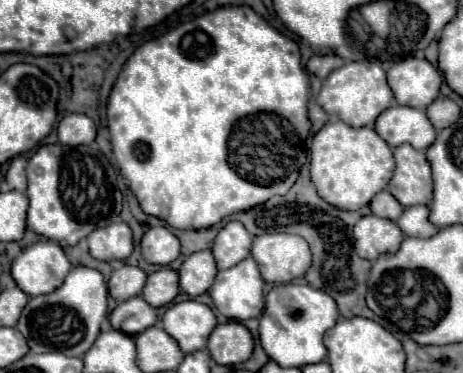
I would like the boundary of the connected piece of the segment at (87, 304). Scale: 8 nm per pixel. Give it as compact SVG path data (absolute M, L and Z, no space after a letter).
M76 265L70 269L64 285L48 295L32 297L24 307L16 329L28 341L32 353L60 351L68 357L82 357L100 333L100 323L108 313L108 289L100 271Z

